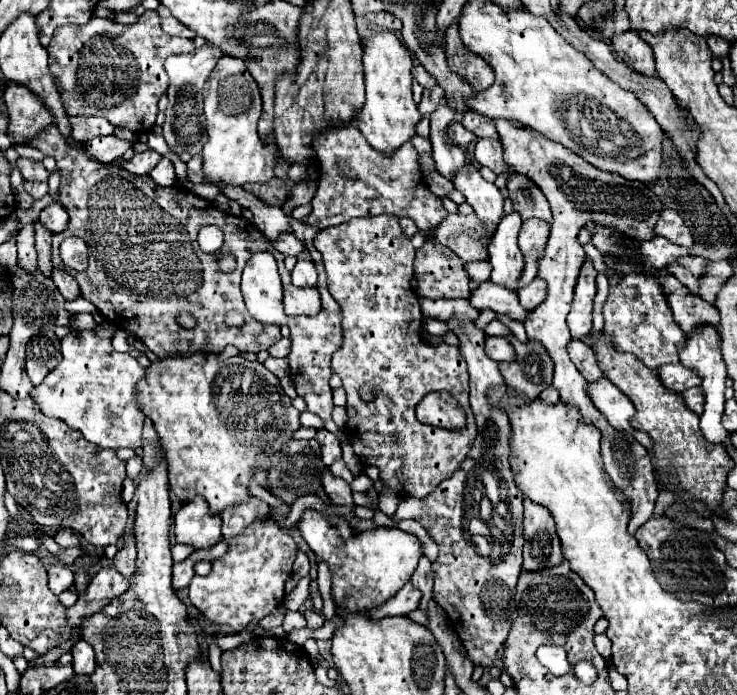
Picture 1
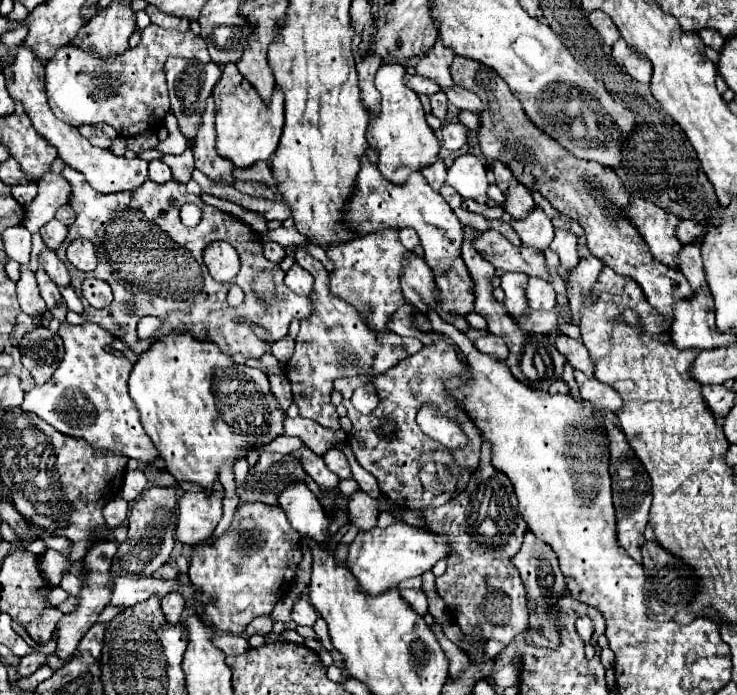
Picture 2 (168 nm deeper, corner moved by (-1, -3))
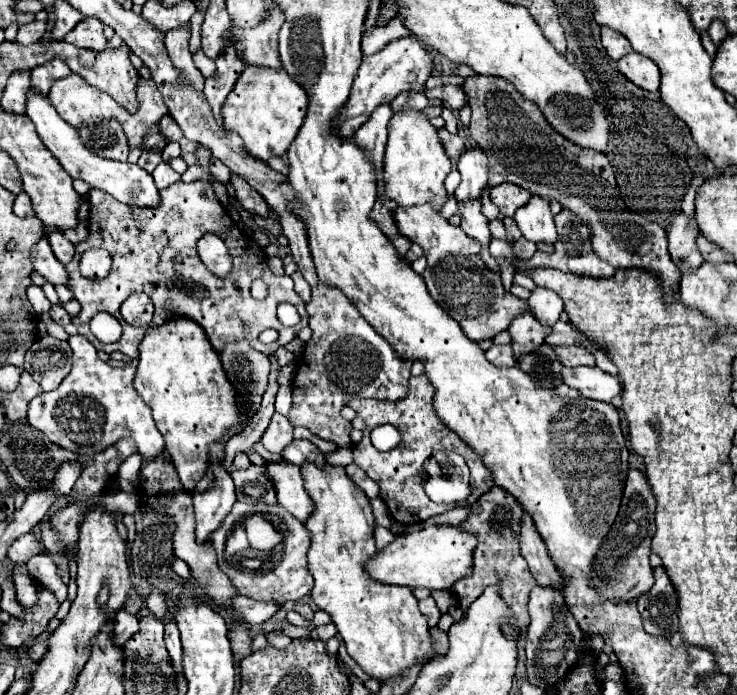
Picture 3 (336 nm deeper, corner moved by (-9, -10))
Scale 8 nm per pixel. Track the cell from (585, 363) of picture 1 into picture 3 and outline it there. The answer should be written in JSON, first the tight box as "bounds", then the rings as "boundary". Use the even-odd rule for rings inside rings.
{"bounds":[554,346,594,368],"boundary":[[[554,346],[554,352],[558,356],[558,360],[564,366],[576,368],[576,366],[594,366],[594,356],[584,352],[580,346]]]}

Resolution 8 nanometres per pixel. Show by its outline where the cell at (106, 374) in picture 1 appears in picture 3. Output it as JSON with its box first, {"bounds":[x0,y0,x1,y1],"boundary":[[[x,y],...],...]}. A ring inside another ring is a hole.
{"bounds":[28,334,164,460],"boundary":[[[80,334],[70,336],[68,342],[74,350],[74,366],[56,390],[44,392],[30,402],[28,424],[46,434],[52,444],[80,456],[102,452],[120,438],[132,438],[144,460],[160,456],[164,452],[164,438],[154,426],[152,410],[132,384],[136,368],[116,368],[108,362],[102,362],[96,354],[96,348]]]}

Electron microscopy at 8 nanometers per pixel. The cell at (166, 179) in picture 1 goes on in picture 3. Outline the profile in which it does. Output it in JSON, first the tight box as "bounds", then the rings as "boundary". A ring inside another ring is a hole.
{"bounds":[152,162,180,190],"boundary":[[[162,162],[162,164],[158,164],[156,170],[152,172],[152,178],[154,178],[158,190],[162,190],[162,188],[168,188],[168,186],[172,186],[174,182],[178,182],[178,180],[180,180],[180,174],[178,174],[176,170],[172,170],[170,164]]]}

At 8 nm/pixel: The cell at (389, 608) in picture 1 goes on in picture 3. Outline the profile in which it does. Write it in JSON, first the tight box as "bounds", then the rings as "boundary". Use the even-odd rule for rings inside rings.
{"bounds":[418,596,440,626],"boundary":[[[431,596],[419,601],[418,607],[420,612],[428,618],[428,626],[436,626],[436,624],[438,624],[438,620],[440,620],[440,610],[438,610],[436,602]]]}

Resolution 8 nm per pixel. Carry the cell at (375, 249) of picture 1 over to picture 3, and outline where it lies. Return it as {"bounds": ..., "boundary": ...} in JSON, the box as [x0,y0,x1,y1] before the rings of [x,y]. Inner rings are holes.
{"bounds":[350,374,494,524],"boundary":[[[420,374],[416,378],[410,378],[410,392],[404,400],[398,402],[384,402],[384,400],[368,400],[368,398],[354,398],[350,406],[358,412],[358,416],[364,418],[366,430],[364,438],[360,444],[352,448],[354,454],[354,464],[358,464],[378,486],[380,486],[380,498],[386,502],[390,516],[400,522],[400,524],[414,524],[414,522],[426,522],[428,518],[434,518],[438,514],[444,514],[448,510],[448,504],[436,504],[432,502],[422,486],[422,476],[424,476],[424,460],[430,458],[438,450],[452,450],[460,454],[470,472],[472,472],[472,494],[468,496],[468,504],[474,504],[484,492],[488,492],[494,486],[492,472],[484,466],[480,456],[460,440],[456,432],[452,432],[448,426],[442,424],[442,420],[434,414],[432,408],[432,396],[434,388],[430,380]],[[380,424],[392,424],[400,430],[400,434],[406,438],[406,446],[400,444],[394,450],[388,452],[378,452],[372,442],[370,442],[370,432],[380,426]]]}

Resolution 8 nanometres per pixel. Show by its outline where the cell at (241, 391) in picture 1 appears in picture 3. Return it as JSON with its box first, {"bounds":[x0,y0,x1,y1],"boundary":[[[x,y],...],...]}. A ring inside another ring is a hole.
{"bounds":[134,316,246,492],"boundary":[[[180,316],[176,320],[166,320],[166,324],[162,324],[160,328],[146,330],[146,336],[140,342],[140,364],[134,378],[134,388],[152,408],[156,428],[166,440],[166,452],[176,466],[180,482],[188,492],[192,492],[208,470],[208,446],[212,442],[220,442],[226,428],[234,428],[246,420],[244,414],[240,414],[236,408],[236,394],[222,370],[218,352],[212,348],[212,344],[208,344],[208,338],[200,324],[196,324],[194,320],[184,320]]]}

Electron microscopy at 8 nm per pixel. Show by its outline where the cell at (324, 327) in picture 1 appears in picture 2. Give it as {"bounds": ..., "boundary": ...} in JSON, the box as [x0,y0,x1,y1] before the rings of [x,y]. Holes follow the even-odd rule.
{"bounds":[286,247,424,429],"boundary":[[[296,247],[296,263],[314,275],[314,289],[310,299],[314,301],[314,311],[308,319],[300,321],[300,331],[296,339],[296,351],[286,363],[286,377],[292,383],[294,403],[300,407],[300,417],[308,417],[324,427],[340,429],[336,407],[330,401],[332,381],[336,377],[362,375],[362,373],[384,373],[398,361],[414,355],[424,345],[416,337],[400,337],[396,333],[372,333],[372,329],[362,321],[362,317],[342,299],[330,295],[328,291],[328,271],[326,267],[308,255],[302,247]]]}

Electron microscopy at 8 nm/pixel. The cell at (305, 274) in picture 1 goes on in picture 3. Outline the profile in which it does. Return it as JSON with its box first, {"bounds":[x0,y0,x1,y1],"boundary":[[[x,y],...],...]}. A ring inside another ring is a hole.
{"bounds":[292,272,310,302],"boundary":[[[294,272],[294,274],[292,274],[292,280],[294,280],[294,290],[298,292],[298,296],[300,296],[304,302],[310,302],[310,286],[306,284],[302,272]]]}

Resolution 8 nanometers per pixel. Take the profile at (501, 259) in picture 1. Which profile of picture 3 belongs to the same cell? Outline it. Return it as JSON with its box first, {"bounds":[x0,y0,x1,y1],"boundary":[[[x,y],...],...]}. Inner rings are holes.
{"bounds":[510,312,552,360],"boundary":[[[524,312],[522,316],[518,316],[512,326],[510,326],[510,336],[512,336],[512,348],[514,348],[514,356],[516,360],[528,352],[536,352],[536,348],[540,348],[540,344],[544,342],[546,334],[552,332],[552,328],[542,326],[530,312]]]}

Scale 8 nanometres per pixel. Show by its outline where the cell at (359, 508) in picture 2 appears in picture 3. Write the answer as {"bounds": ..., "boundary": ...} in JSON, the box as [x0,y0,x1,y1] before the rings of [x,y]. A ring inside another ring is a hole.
{"bounds":[376,526,394,550],"boundary":[[[378,526],[376,528],[376,548],[378,550],[382,550],[382,548],[386,548],[390,542],[394,542],[394,534],[388,530],[388,528],[382,528],[382,526]]]}

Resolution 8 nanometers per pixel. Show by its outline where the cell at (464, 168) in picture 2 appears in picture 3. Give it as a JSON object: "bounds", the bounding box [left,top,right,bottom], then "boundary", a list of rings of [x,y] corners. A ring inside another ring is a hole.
{"bounds":[454,148,488,202],"boundary":[[[482,148],[466,150],[458,160],[458,172],[462,174],[460,186],[456,188],[454,196],[458,202],[466,200],[480,200],[480,192],[488,182],[488,160]]]}

